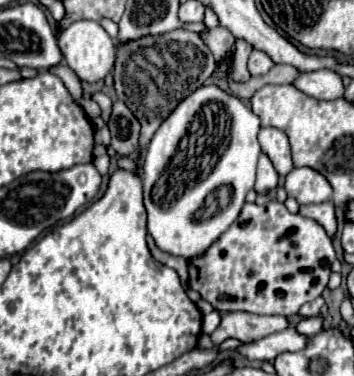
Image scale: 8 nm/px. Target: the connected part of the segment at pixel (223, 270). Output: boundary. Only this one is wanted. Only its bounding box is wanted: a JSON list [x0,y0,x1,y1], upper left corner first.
[188,200,336,316]

